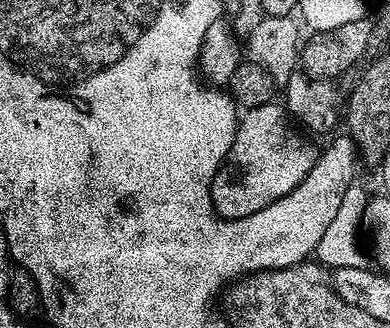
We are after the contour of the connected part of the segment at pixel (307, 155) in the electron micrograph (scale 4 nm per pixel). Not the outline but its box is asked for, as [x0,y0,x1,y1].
[210,103,320,221]

